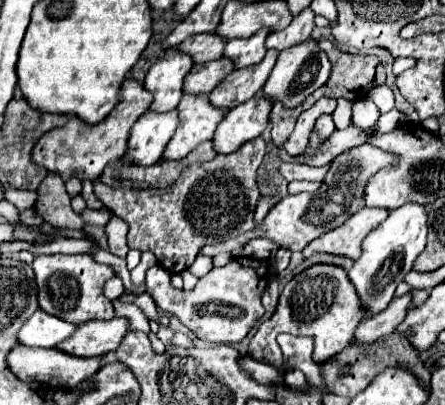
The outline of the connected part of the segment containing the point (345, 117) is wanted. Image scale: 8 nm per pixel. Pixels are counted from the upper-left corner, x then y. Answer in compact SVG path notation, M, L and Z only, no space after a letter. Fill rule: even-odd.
M344 98L337 100L337 107L332 114L333 122L337 130L342 130L351 124L353 102Z

